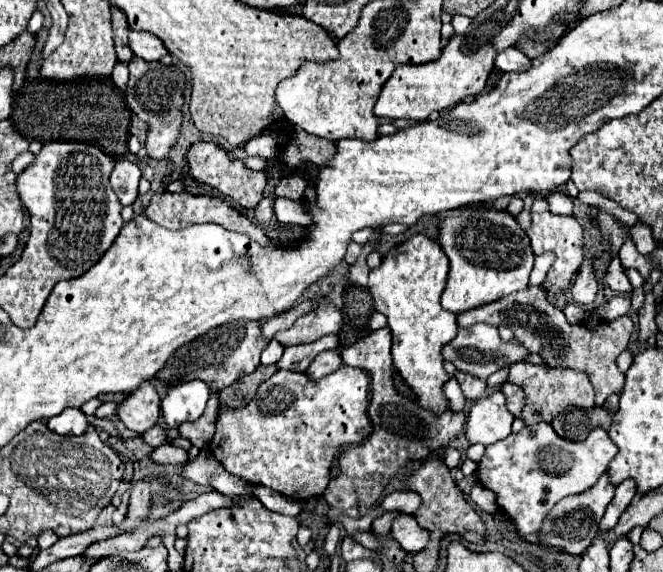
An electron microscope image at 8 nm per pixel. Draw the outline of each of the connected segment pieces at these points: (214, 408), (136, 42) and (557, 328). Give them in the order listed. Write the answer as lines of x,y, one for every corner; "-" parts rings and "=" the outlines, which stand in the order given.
211,390
211,398
207,402
207,408
203,412
203,416
195,422
185,422
181,428
179,428
179,434
187,440
191,440
193,446
201,448
201,450
207,450
209,448
209,442
215,434
215,422
217,422
217,414
219,414
219,398
217,398
217,392
=
131,32
129,34
129,46
137,56
141,56
147,62
159,60
167,54
167,48
163,46
163,42
149,32
=
529,286
497,302
489,302
457,314
459,328
469,328
477,322
485,322
491,326
499,326
499,324
509,326
515,338
519,338
519,342
523,342
529,352
541,354
545,358
547,366
585,370
595,388
595,406
603,406
611,394
621,394
623,390
625,374
619,372
615,358
627,348
629,338
633,334
633,322
627,316
621,316
613,322
603,322
597,330
589,330
585,324
573,326
565,320
563,310
549,304
541,286

